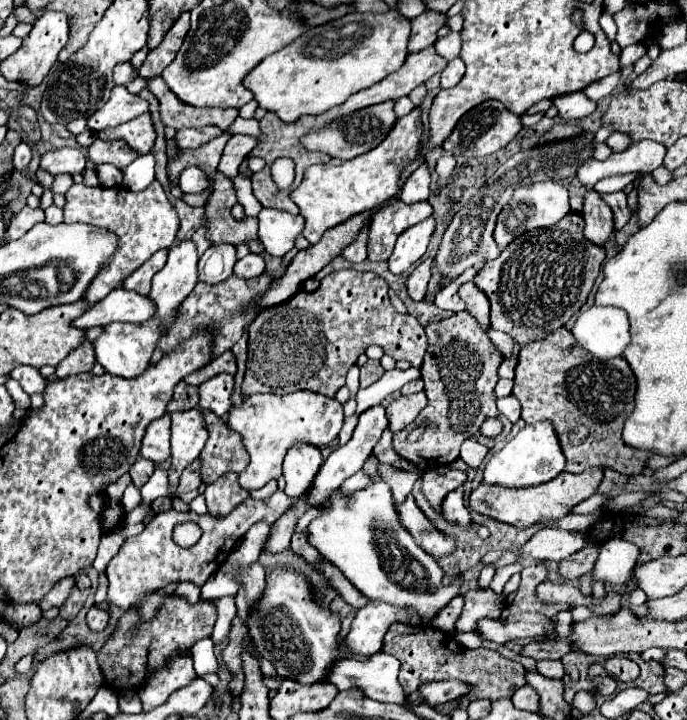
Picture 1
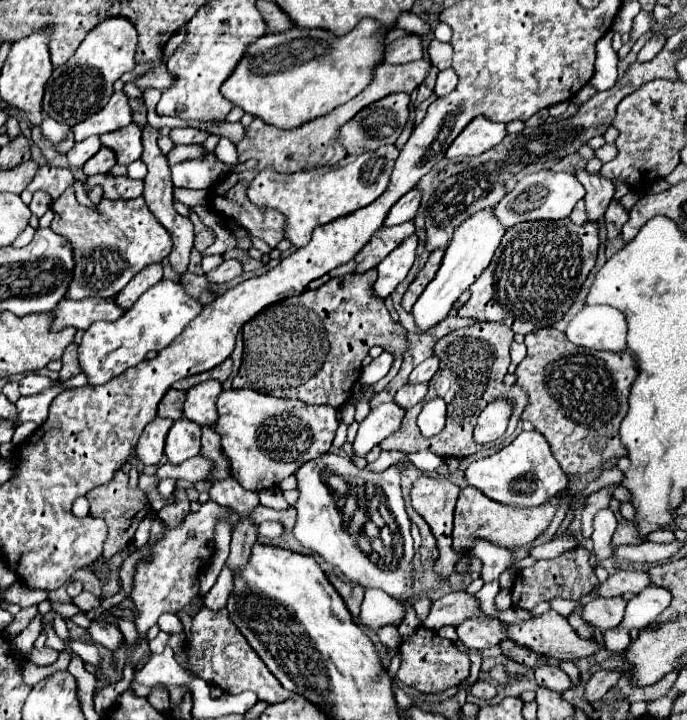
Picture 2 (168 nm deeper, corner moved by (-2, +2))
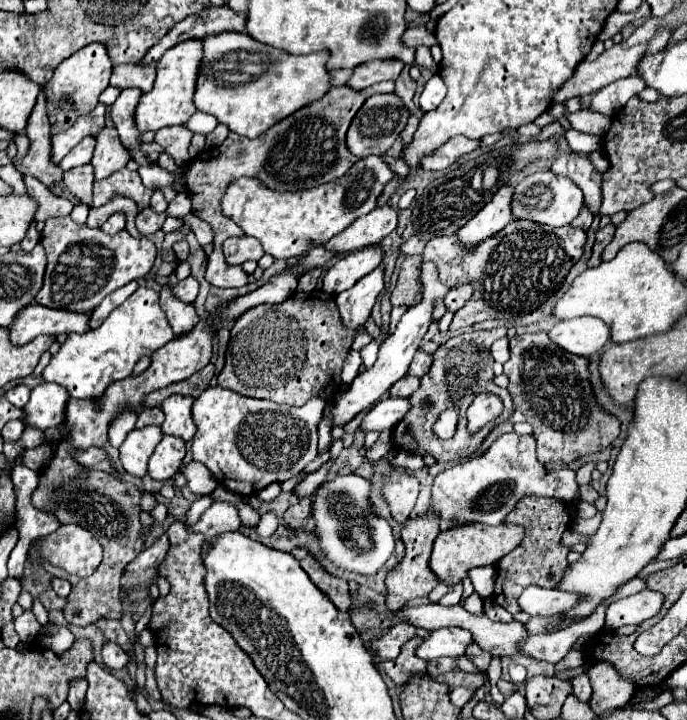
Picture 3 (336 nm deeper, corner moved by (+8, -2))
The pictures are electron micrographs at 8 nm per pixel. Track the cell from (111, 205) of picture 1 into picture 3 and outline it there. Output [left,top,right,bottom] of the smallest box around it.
[37,217,157,313]

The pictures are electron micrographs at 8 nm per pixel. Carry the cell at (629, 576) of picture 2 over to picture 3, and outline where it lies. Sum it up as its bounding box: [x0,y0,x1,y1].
[519,585,581,615]

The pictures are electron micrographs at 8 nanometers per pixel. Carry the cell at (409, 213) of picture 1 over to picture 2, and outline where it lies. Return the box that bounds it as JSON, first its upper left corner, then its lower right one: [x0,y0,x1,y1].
[353,221,415,273]

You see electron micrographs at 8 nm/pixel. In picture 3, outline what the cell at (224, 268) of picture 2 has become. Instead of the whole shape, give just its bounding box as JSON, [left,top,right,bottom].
[173,275,199,303]

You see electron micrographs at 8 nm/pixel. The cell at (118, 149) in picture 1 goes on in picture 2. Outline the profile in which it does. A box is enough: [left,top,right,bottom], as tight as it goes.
[83,147,115,177]

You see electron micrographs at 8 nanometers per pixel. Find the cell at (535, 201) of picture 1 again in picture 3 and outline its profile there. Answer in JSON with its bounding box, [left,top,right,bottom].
[511,171,583,227]

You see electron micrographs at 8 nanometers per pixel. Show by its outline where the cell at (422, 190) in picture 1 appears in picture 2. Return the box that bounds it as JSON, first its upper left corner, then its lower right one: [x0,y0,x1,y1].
[383,189,421,227]

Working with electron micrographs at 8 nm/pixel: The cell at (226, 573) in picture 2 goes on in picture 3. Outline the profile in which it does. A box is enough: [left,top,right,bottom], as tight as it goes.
[189,503,241,543]

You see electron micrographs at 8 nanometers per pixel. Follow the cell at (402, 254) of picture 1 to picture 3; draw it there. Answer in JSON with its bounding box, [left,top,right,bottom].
[335,265,385,329]

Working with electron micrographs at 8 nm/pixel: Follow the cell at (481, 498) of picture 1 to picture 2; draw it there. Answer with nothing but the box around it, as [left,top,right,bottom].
[453,487,561,555]

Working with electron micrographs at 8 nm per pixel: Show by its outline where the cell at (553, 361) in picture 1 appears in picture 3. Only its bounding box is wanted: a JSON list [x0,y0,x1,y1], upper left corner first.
[503,333,621,465]

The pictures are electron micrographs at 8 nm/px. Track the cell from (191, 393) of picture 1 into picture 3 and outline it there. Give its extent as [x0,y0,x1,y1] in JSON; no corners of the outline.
[137,407,165,429]

